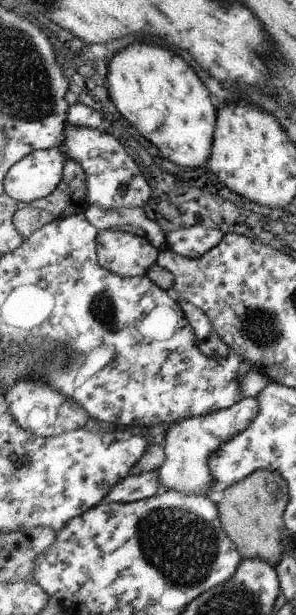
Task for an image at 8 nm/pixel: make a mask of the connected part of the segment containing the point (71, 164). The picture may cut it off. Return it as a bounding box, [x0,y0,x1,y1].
[34,157,91,220]

